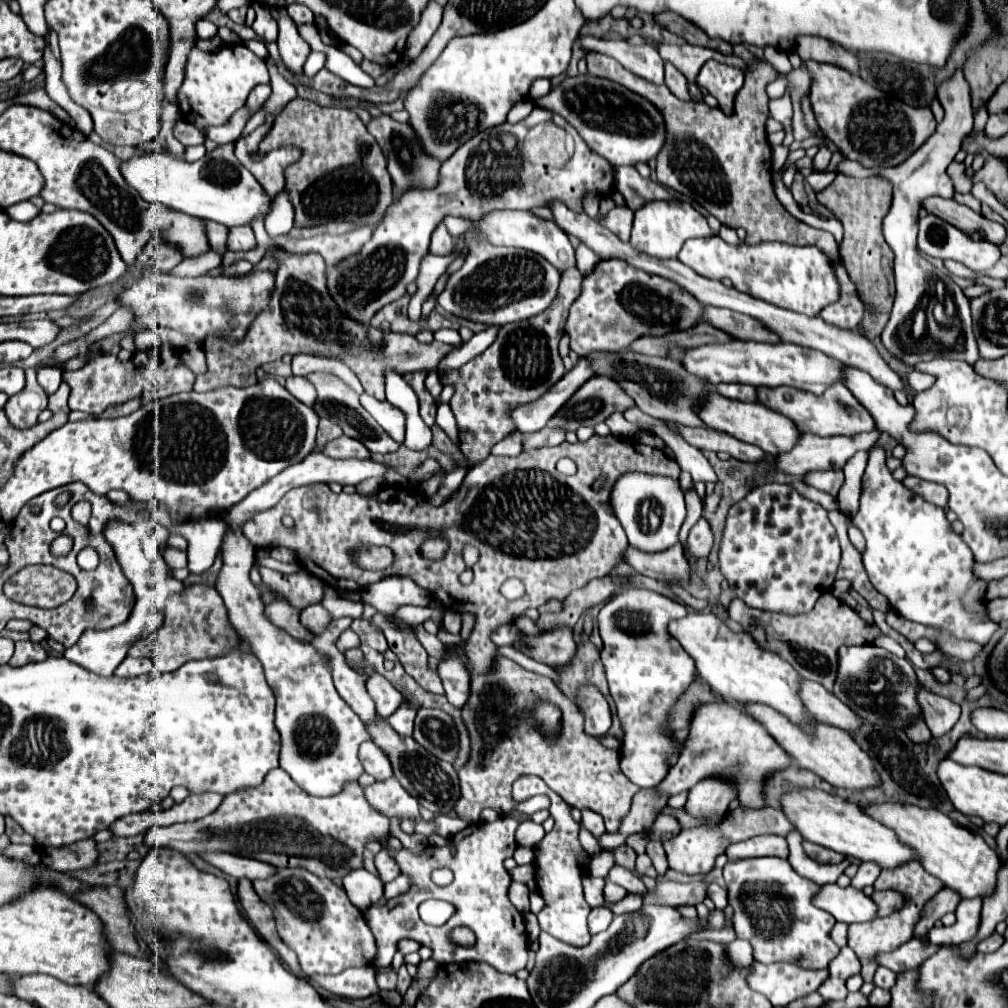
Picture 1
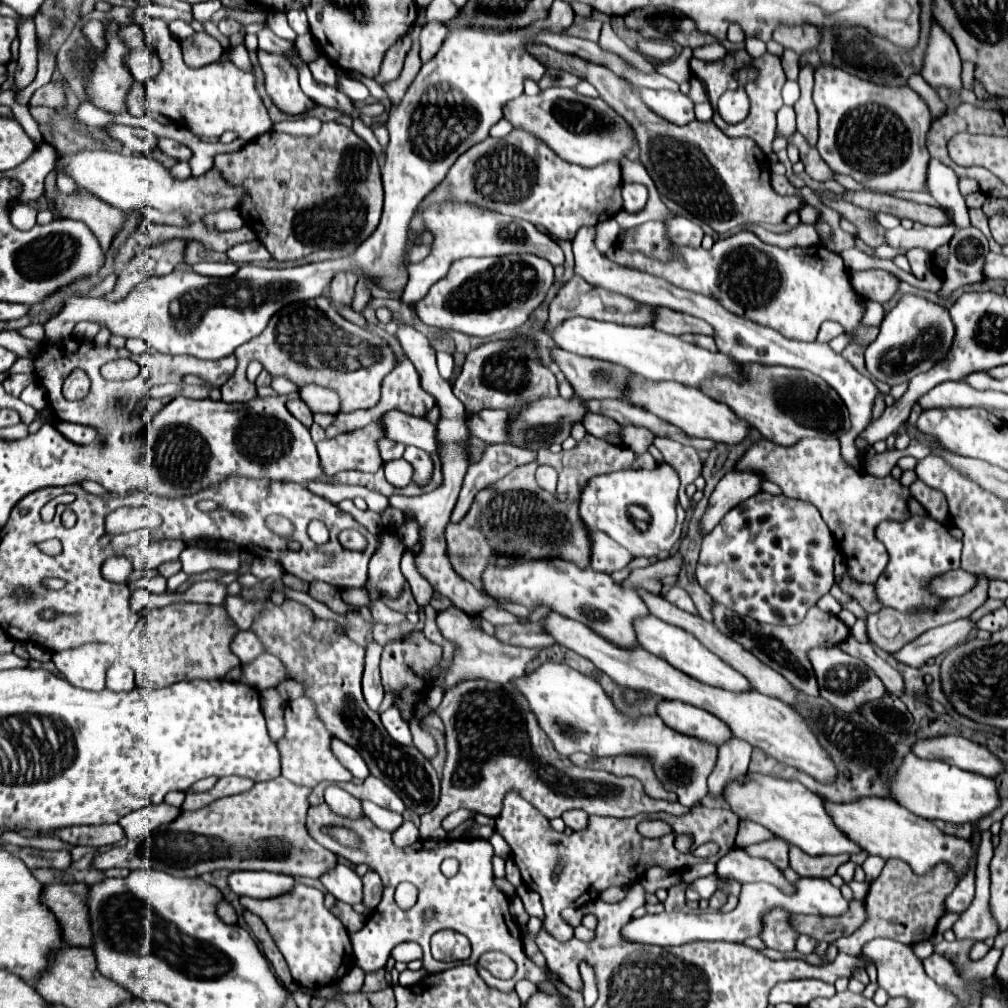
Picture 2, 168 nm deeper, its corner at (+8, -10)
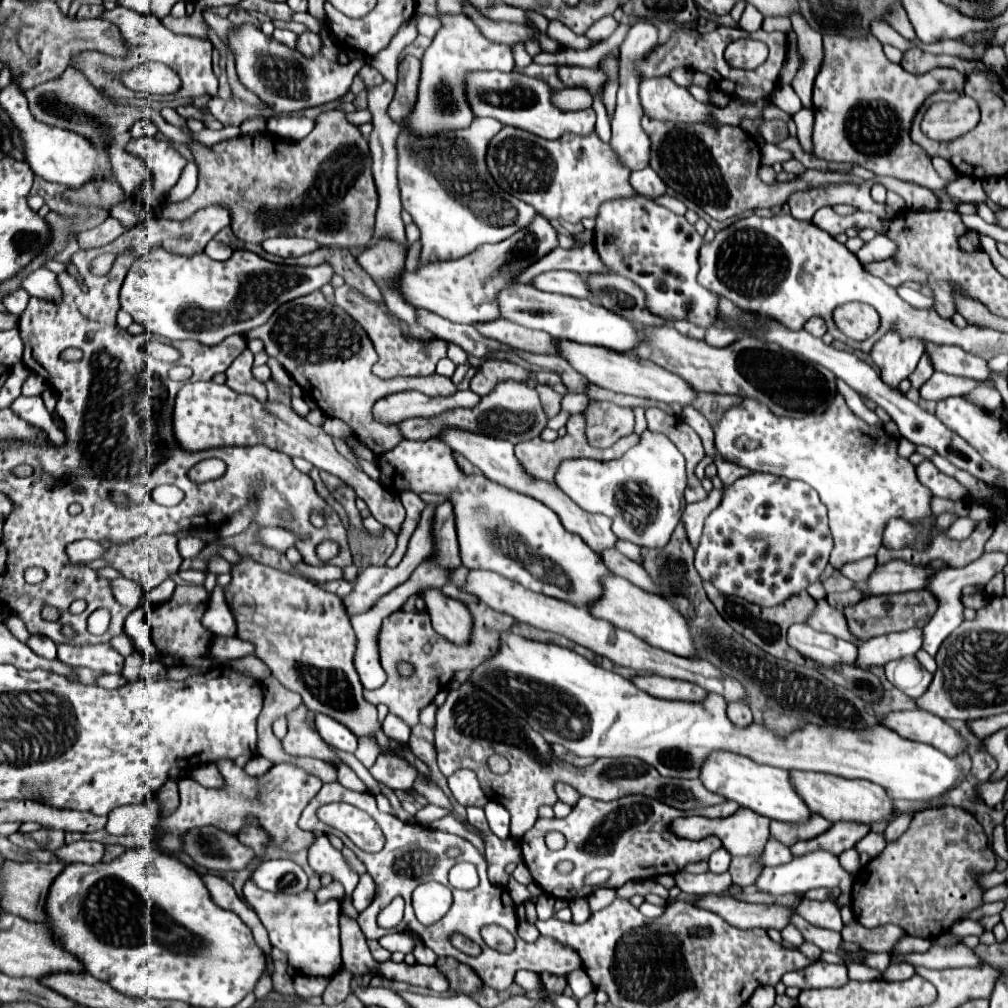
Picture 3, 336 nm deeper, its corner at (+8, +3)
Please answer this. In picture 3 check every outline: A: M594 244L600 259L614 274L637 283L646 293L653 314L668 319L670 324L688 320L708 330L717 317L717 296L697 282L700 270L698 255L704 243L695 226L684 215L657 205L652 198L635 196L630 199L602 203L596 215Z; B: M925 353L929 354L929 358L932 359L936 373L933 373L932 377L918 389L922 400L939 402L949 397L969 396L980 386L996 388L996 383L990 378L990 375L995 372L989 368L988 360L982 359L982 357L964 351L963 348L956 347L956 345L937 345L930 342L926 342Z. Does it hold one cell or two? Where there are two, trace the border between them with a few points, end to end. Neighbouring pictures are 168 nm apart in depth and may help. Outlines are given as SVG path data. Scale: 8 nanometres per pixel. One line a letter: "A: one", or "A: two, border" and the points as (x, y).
A: one
B: two, border (936, 372), (947, 372), (953, 375), (977, 379), (989, 378)

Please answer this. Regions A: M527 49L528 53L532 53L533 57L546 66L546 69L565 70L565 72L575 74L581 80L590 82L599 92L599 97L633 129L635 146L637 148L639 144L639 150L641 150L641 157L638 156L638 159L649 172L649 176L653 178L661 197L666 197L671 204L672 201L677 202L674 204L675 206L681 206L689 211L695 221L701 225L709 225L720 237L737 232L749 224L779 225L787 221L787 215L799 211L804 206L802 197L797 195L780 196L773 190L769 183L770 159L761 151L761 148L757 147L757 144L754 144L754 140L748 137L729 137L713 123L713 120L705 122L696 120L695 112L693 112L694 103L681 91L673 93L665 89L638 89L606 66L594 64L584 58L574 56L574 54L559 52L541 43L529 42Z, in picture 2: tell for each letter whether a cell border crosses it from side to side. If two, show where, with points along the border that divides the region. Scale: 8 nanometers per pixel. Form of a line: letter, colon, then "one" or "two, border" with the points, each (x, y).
A: two, border (640, 89), (640, 99), (663, 118), (679, 125), (687, 123), (692, 119), (695, 120)

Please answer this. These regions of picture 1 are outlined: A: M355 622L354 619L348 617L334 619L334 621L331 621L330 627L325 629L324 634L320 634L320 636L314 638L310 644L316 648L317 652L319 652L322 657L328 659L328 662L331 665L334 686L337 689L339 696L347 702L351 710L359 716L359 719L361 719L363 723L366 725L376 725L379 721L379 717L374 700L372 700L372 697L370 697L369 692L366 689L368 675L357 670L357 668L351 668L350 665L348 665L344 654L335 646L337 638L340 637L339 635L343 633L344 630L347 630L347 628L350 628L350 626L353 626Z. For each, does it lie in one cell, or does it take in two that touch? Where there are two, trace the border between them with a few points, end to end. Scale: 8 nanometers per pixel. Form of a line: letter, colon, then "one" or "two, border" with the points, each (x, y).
A: one

